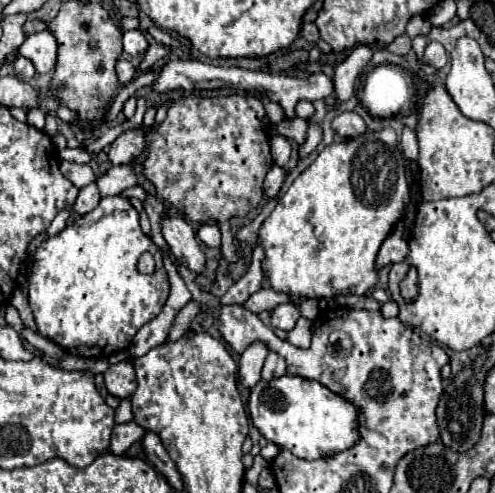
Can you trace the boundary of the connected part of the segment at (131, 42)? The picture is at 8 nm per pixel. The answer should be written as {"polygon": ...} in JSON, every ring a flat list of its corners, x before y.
{"polygon":[[135,29,135,31,125,31,123,33,123,51,129,55,143,55,149,47,149,41,145,37,143,31]]}

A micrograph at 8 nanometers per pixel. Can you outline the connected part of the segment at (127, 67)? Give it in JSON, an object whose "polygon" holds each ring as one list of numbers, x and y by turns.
{"polygon":[[119,59,117,61,117,79,119,79,119,83,129,83,133,79,133,75,135,75,133,63,129,63,127,59]]}

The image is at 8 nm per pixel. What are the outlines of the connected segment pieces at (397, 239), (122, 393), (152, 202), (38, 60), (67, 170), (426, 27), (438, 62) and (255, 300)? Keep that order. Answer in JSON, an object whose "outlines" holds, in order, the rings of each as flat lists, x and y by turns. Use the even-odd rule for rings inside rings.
{"outlines":[[[397,223,393,233,381,245,377,267,381,269,383,265,393,263,393,261,405,261,407,255,409,255,409,247,407,247,407,241,403,241,403,225]],[[123,361,117,365,111,365,105,373,105,387,111,395,125,399,135,393,135,369,131,361]],[[147,193,145,201,143,201,143,209,145,209,145,213,149,215,149,221,151,221,153,243,155,243,159,249,167,251,169,247,167,247,167,243,165,243,165,239,163,239,163,235,161,235,161,227,159,227,159,221,161,221,161,217,163,217,163,211,165,211,165,205,163,205,163,201,161,201,157,195,151,195,151,193]],[[49,29,29,35,19,47,19,55,33,61,39,75,51,73,57,63,57,39,55,35,51,35]],[[63,161,61,163,61,171,63,175,75,185,75,187,85,187,89,183,95,181,95,173,89,165,79,165,79,163,69,163,69,161]],[[415,16,409,20,406,27,406,34,411,37,411,39,419,35,426,36,431,31,431,28,432,25,426,18]],[[435,41,427,45,423,59,425,59,425,63,433,65,435,69,441,69,441,67,445,67,445,65,447,65,447,61,449,61,449,57,447,57,447,53,445,53,443,45,439,45,439,43,435,43]],[[261,287,257,293,253,293,251,295,251,299,247,301,247,303,243,303,249,311,255,311,257,315,261,313,261,311,273,311,277,305,281,305,281,303,285,303,285,301,289,301,289,297,285,295,285,293,279,293,279,291,275,291,275,289,271,289,271,287]]]}

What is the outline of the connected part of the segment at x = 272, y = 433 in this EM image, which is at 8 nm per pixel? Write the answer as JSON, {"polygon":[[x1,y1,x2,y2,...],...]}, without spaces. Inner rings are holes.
{"polygon":[[283,375,271,381,261,379,255,387,251,387,247,409,253,425,267,441,279,445,281,449,289,449,301,459,313,461,331,457,349,449,359,439,357,409,321,383,303,377]]}

